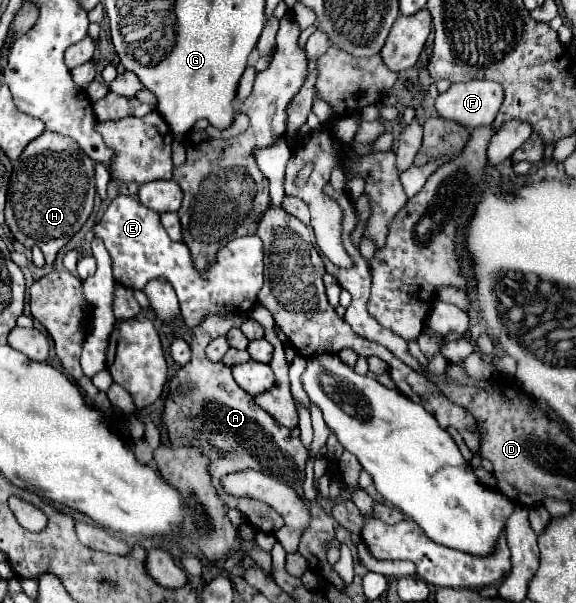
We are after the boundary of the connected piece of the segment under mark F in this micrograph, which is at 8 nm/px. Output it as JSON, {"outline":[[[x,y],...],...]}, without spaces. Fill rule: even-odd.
{"outline":[[[470,80],[452,84],[436,98],[436,110],[442,118],[460,122],[468,128],[494,122],[504,100],[504,90],[498,82]]]}

